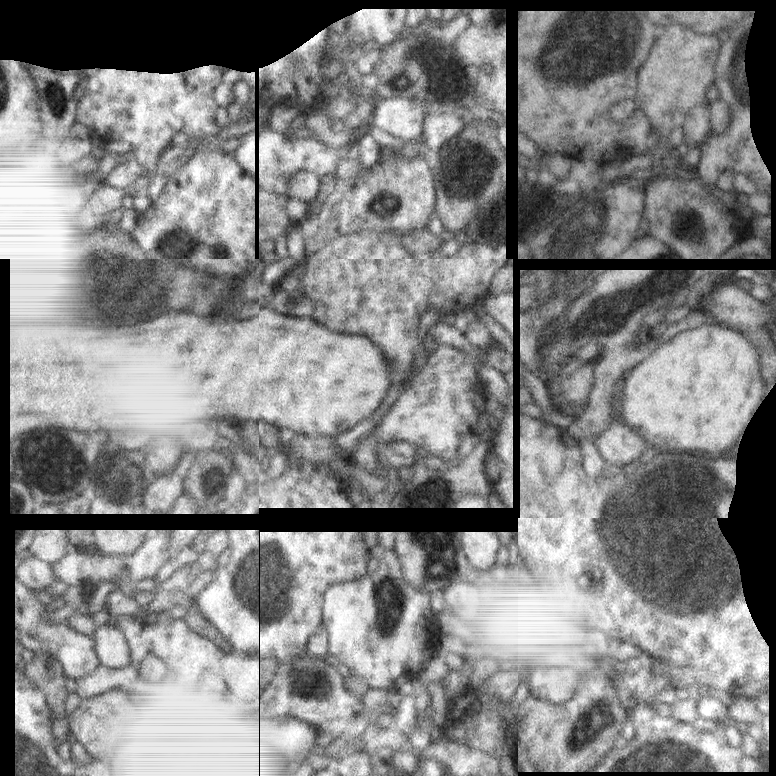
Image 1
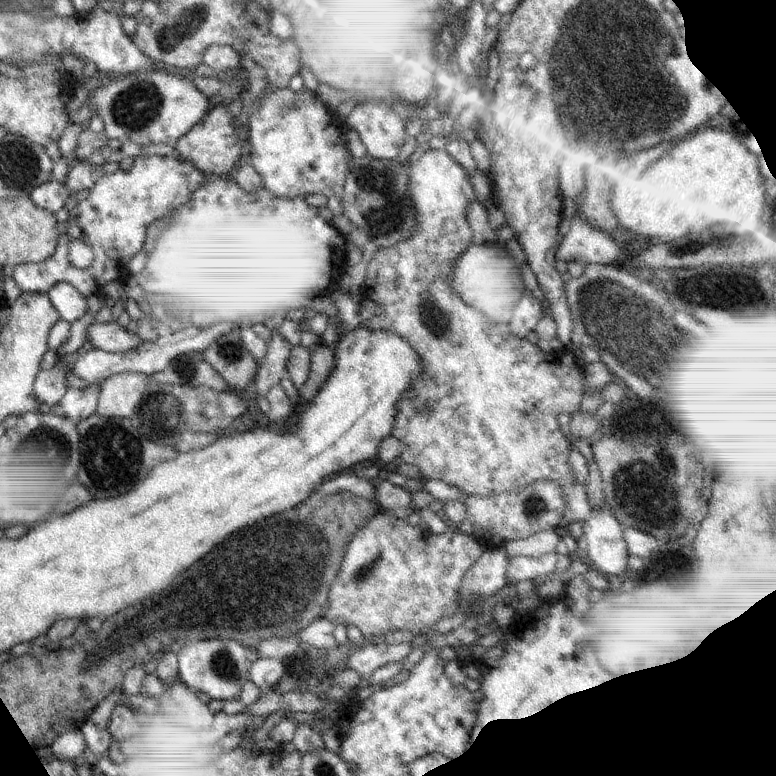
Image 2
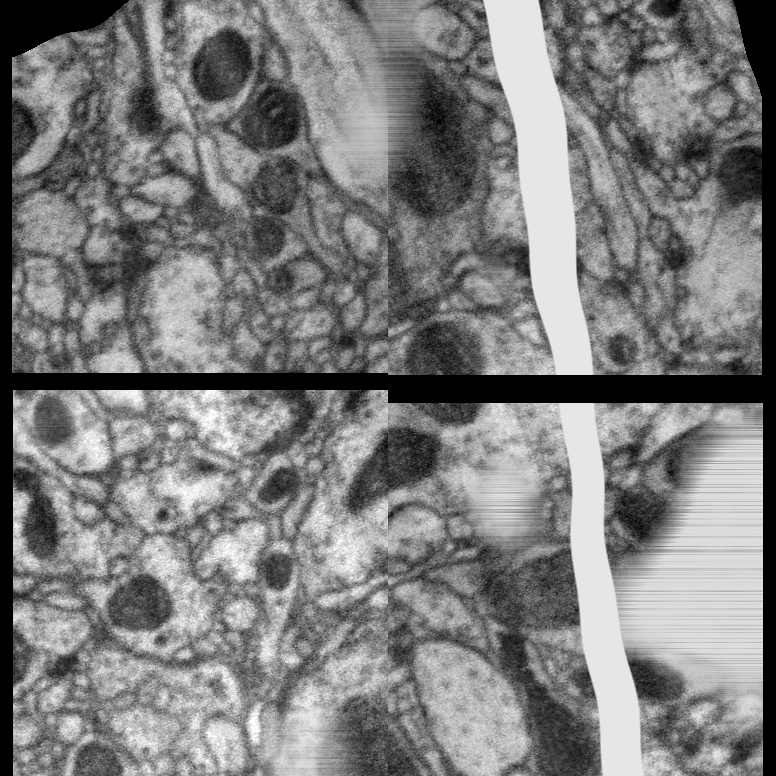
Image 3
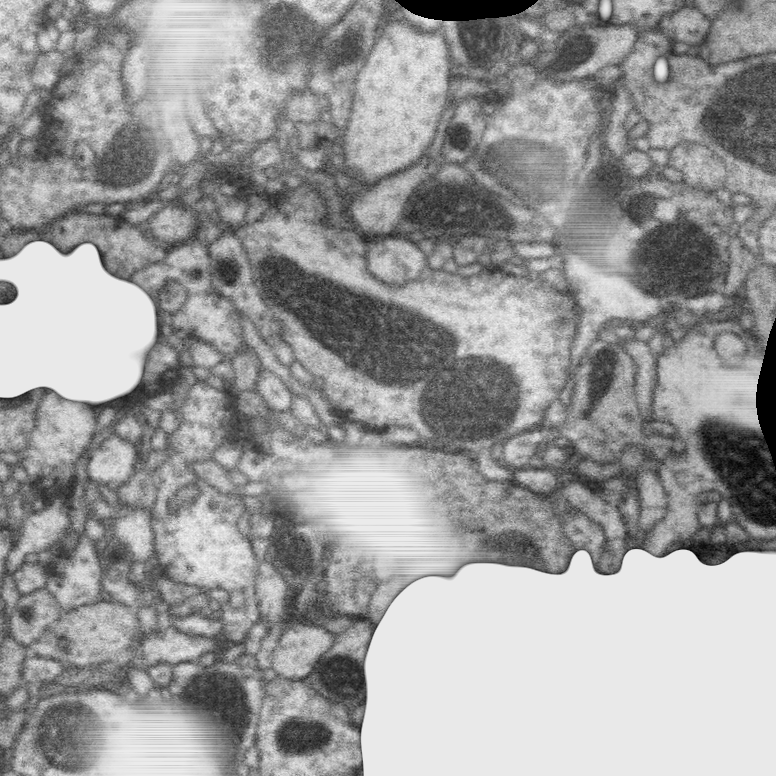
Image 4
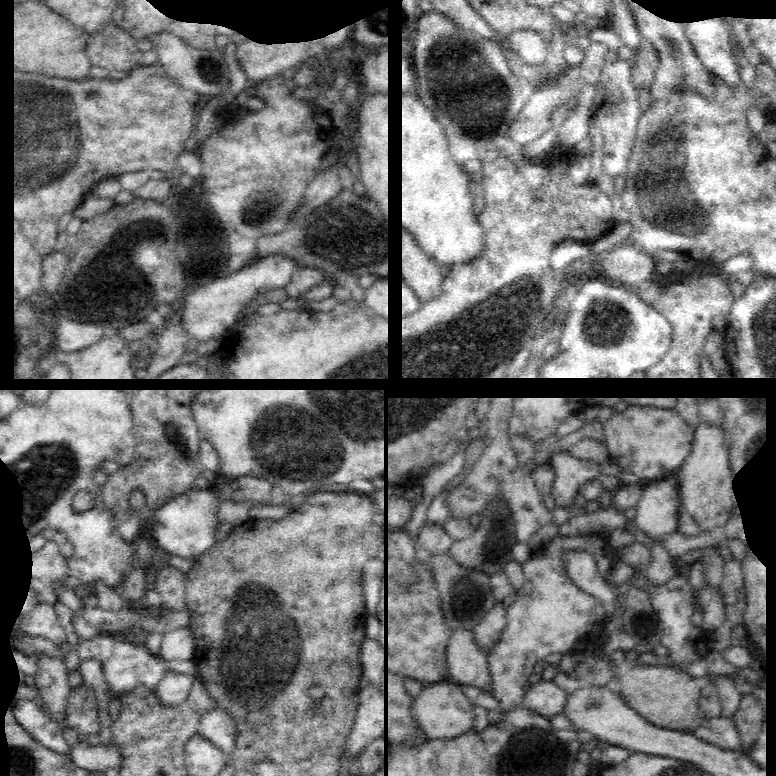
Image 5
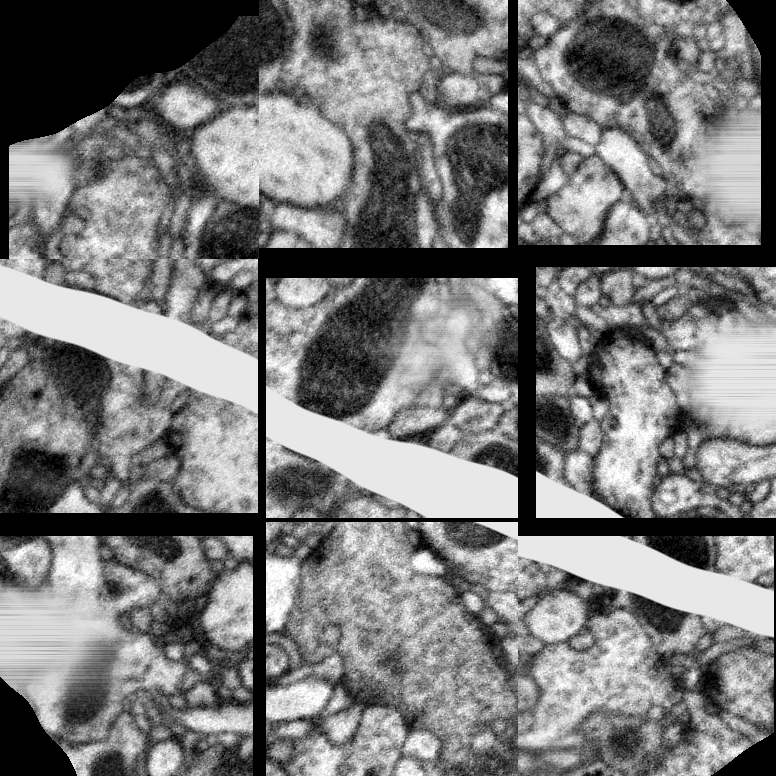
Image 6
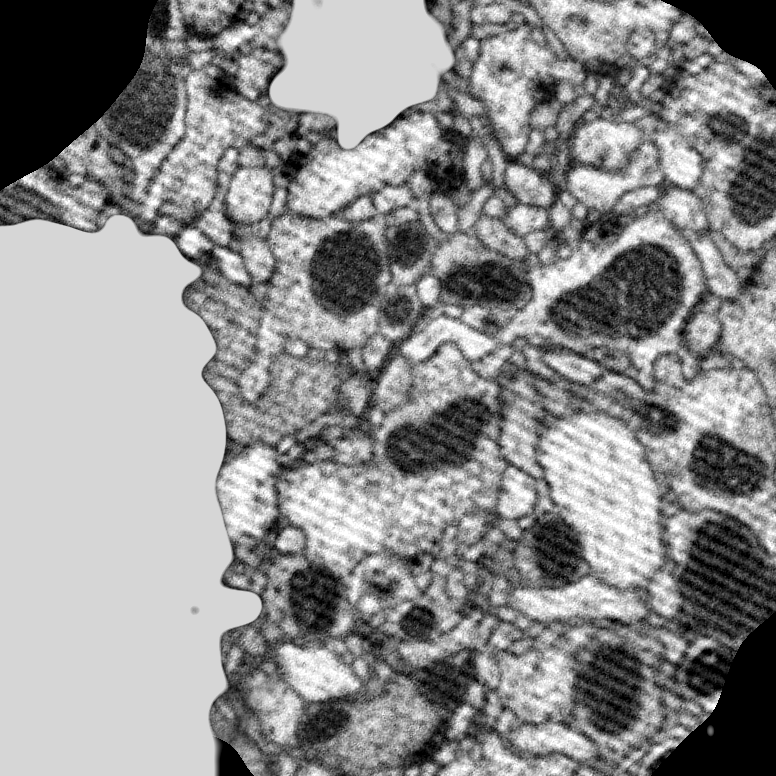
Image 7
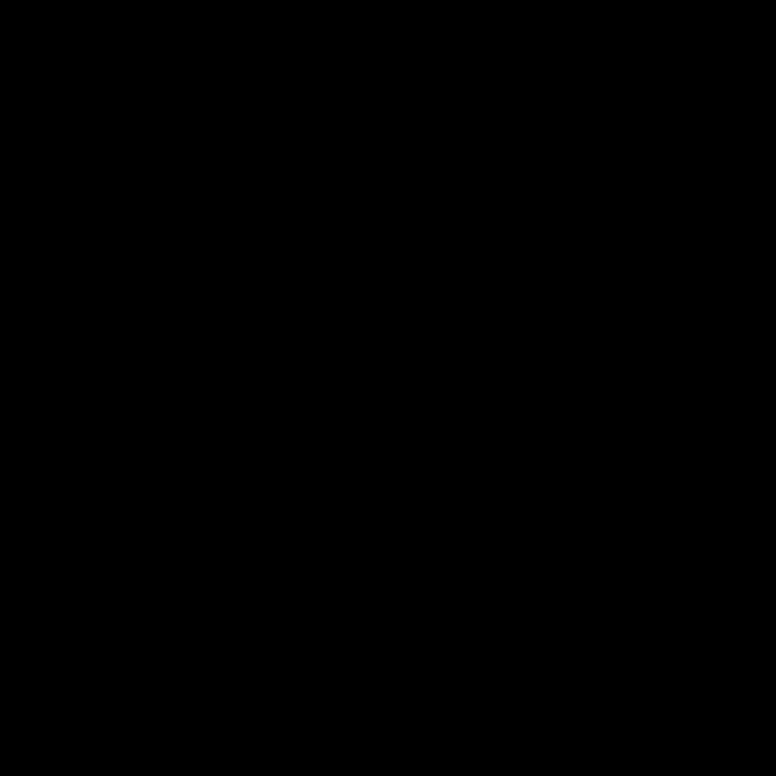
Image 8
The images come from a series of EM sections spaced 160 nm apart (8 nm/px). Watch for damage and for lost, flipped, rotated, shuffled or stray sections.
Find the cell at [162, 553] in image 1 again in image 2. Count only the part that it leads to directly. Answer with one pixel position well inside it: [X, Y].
[115, 337]

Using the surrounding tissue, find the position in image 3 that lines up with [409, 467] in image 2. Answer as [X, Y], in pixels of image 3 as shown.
[463, 311]

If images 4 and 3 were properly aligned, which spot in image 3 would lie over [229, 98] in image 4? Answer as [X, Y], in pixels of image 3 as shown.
[326, 723]

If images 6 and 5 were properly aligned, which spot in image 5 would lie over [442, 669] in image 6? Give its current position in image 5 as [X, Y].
[295, 690]

